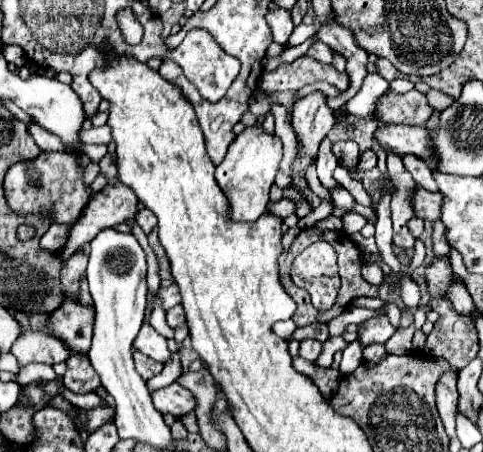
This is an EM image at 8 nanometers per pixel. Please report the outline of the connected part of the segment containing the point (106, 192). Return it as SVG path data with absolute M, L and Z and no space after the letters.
M118 182L114 188L112 186L102 188L100 194L96 194L88 202L80 220L74 224L68 244L62 248L60 256L64 256L64 260L70 258L82 244L90 242L100 230L108 226L118 226L136 220L138 212L136 206L138 206L136 194L132 194L132 190L128 190L128 186L124 186L122 182Z

